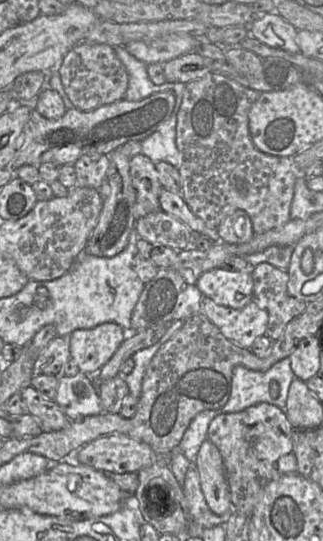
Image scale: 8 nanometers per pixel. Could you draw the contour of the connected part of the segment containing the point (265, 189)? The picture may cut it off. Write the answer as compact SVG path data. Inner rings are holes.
M217 73L186 83L177 113L176 146L182 158L179 170L181 195L195 216L213 229L236 210L245 211L252 222L254 234L279 228L290 220L290 208L298 171L292 157L274 156L259 151L249 133L249 110L260 92Z

